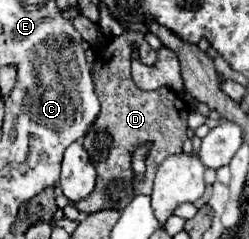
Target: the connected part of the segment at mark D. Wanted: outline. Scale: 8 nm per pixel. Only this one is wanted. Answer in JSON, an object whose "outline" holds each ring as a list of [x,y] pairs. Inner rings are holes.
{"outline":[[[131,30],[131,32],[123,32],[121,36],[115,36],[109,44],[101,46],[93,62],[91,74],[93,74],[95,94],[101,102],[101,112],[97,120],[91,124],[89,132],[85,134],[83,146],[89,152],[89,158],[97,170],[97,182],[87,198],[77,200],[73,204],[79,212],[85,214],[107,210],[107,208],[121,212],[137,194],[151,194],[153,178],[159,164],[165,158],[179,154],[183,142],[187,140],[189,106],[177,92],[171,92],[169,88],[159,88],[153,92],[143,92],[141,88],[137,88],[131,78],[133,52],[139,54],[139,60],[143,64],[151,66],[157,60],[155,50],[143,38],[143,32]],[[141,144],[149,144],[151,148],[145,158],[145,166],[147,166],[145,178],[137,182],[131,170],[131,158],[135,148],[139,148]]]}

